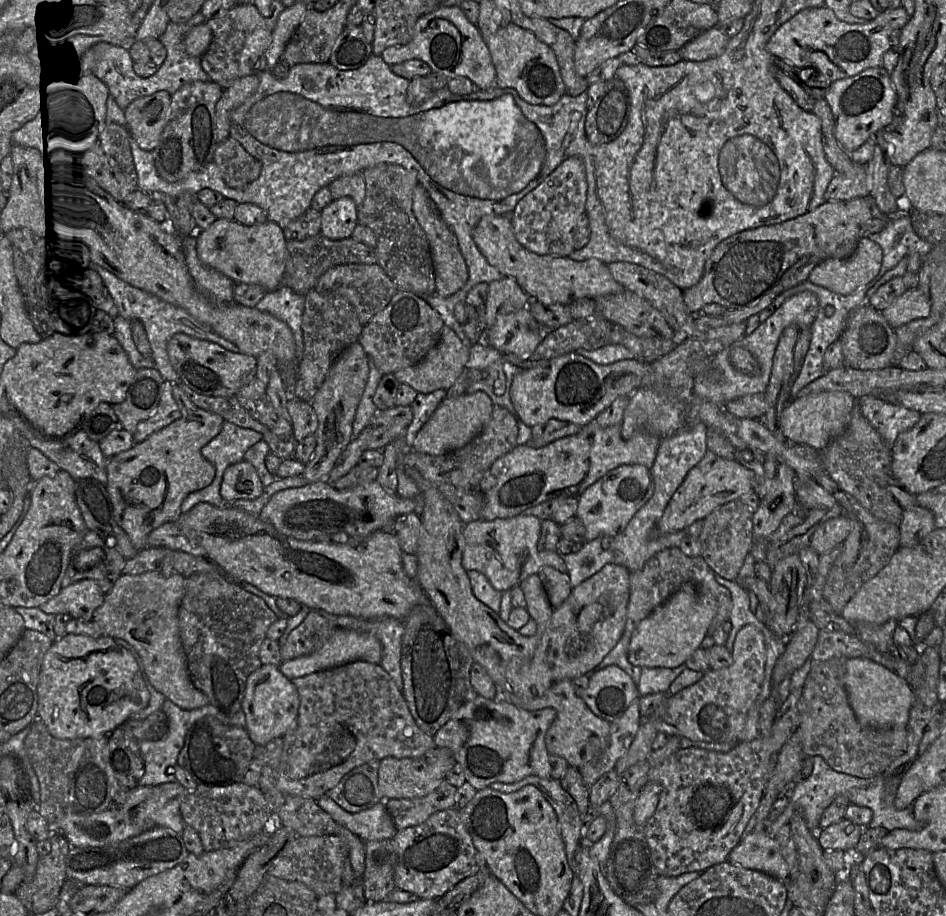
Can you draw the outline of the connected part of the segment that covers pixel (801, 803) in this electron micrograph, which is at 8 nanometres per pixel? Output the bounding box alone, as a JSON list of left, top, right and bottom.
[766,756,923,835]

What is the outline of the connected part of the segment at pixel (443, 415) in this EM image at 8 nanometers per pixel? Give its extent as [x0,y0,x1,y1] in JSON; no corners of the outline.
[412,391,493,456]

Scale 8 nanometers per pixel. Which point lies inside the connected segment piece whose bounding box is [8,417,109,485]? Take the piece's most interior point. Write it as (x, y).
(78, 455)

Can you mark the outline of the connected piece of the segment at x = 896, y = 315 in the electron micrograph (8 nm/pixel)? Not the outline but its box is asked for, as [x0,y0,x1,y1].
[881,287,930,328]

